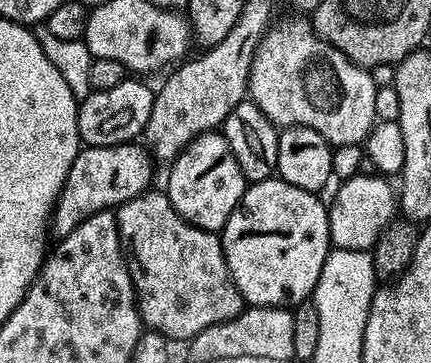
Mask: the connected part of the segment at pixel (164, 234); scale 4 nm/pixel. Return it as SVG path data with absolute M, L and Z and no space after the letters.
M147 191L136 199L128 199L116 210L122 257L134 284L134 296L143 326L165 338L189 342L191 337L200 335L200 331L208 327L236 319L236 315L240 315L244 308L242 292L228 271L221 236L188 223L172 207L165 192L154 192Z

